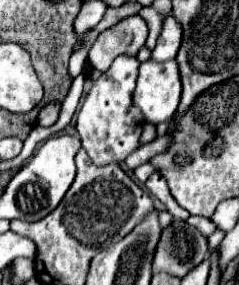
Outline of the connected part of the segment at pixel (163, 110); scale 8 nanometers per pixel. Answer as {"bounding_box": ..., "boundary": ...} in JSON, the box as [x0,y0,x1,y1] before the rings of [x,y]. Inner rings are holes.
{"bounding_box":[133,60,181,124],"boundary":[[[147,60],[139,66],[133,104],[141,110],[145,122],[149,124],[169,122],[177,112],[179,96],[181,80],[175,60],[161,64]]]}

